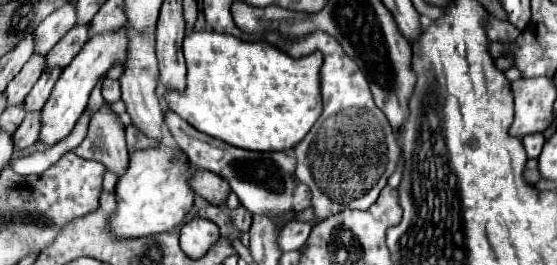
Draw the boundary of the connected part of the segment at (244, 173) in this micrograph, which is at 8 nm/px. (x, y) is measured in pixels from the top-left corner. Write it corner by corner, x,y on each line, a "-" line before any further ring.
166,110
166,124
168,130
172,132
172,138
176,146
186,154
192,166
198,166
202,170
214,172
220,178
224,178
234,194
238,196
240,204
250,210
252,214
262,214
268,218
278,218
284,216
286,212
302,212
310,206
310,196
308,196
308,186
300,184
294,176
294,156
290,152
250,152
242,150
236,146
230,146
222,140
210,138
208,134
198,132
192,128
186,120
180,120
174,112

